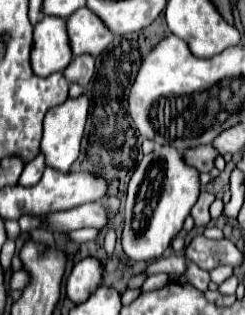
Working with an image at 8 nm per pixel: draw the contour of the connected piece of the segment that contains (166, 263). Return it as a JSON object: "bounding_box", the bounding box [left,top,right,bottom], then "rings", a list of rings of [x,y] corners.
{"bounding_box":[147,255,186,276],"rings":[[[172,255],[170,257],[161,257],[157,261],[151,263],[147,268],[147,275],[157,274],[157,269],[160,273],[168,275],[182,276],[186,270],[185,257],[182,255]]]}

